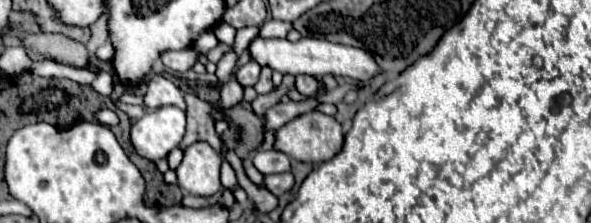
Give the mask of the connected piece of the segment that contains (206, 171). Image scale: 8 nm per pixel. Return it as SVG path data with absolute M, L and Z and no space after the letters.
M194 142L184 150L184 158L176 168L178 186L188 194L214 196L220 190L220 154L206 142Z

